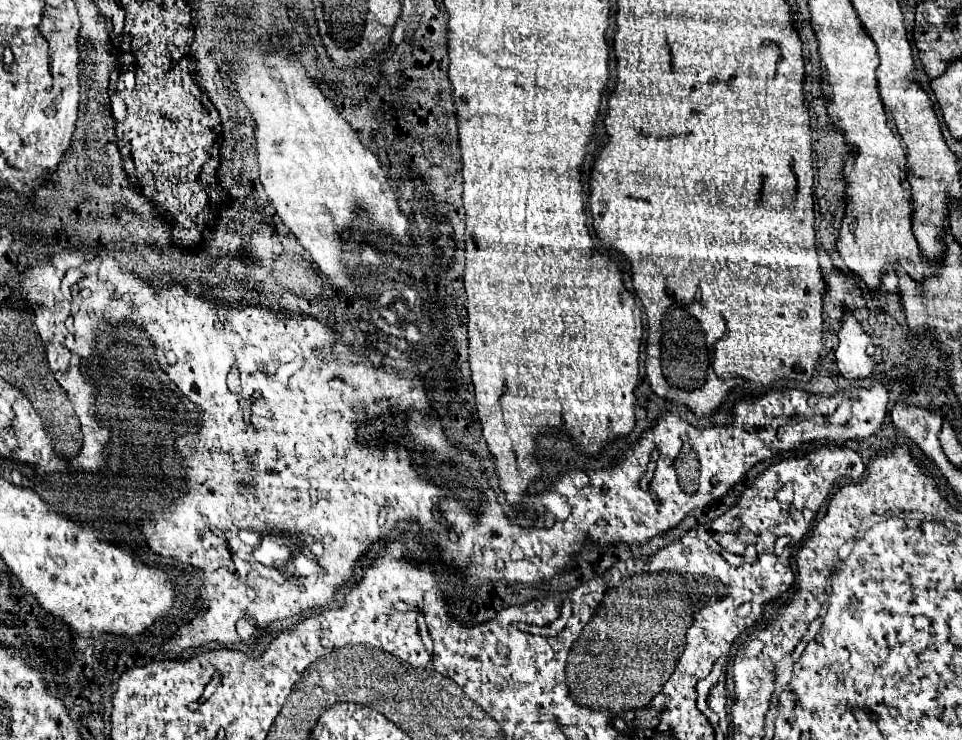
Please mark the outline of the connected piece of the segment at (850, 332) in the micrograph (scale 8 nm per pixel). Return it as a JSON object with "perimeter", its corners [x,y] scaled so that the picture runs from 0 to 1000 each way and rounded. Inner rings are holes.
{"perimeter":[[[884,420],[877,423],[871,458],[873,466],[869,472],[869,493],[875,509],[900,512],[909,504],[909,496],[917,491],[917,472],[906,464]]]}

